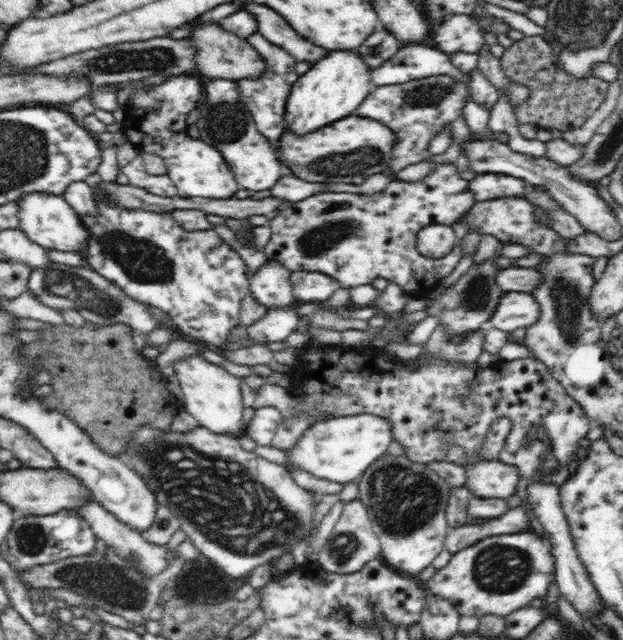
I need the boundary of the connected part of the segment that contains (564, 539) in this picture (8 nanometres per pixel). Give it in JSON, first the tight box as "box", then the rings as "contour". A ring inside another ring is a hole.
{"box":[527,483,604,618],"contour":[[[528,483],[527,500],[539,522],[549,534],[551,542],[551,554],[555,556],[555,579],[560,593],[565,597],[573,608],[581,614],[581,618],[595,616],[604,609],[604,601],[595,589],[589,572],[585,569],[582,559],[577,553],[573,538],[571,537],[568,521],[563,513],[560,500],[560,486],[555,484]]]}

